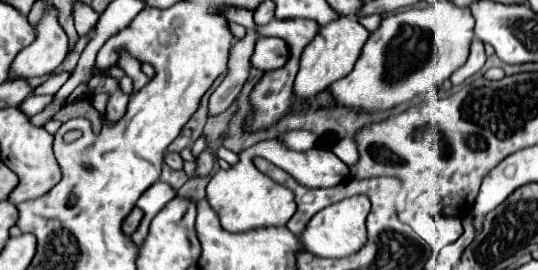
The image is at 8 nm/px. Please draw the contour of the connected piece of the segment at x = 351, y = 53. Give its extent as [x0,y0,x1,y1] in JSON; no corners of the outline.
[293,18,369,100]

